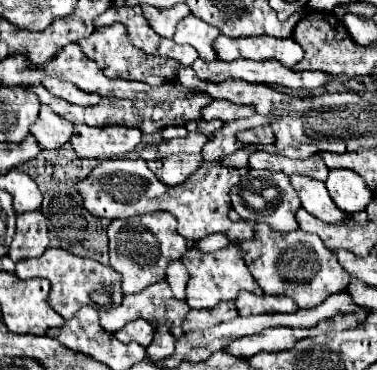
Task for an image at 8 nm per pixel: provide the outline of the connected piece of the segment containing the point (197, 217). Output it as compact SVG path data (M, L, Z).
M253 115L249 119L225 123L221 131L213 133L209 143L201 151L203 165L181 185L177 187L165 187L157 181L157 177L151 173L147 163L143 159L105 159L99 161L99 165L79 183L75 183L75 191L83 197L85 209L93 217L105 217L105 219L127 219L133 215L153 213L153 211L169 211L179 221L179 231L187 241L199 241L211 233L225 233L233 243L241 243L245 239L253 237L253 229L247 223L233 223L227 217L227 199L229 191L241 181L241 171L225 167L217 163L217 159L225 159L225 155L231 155L237 151L237 131L251 129L255 125L269 125L269 117Z

